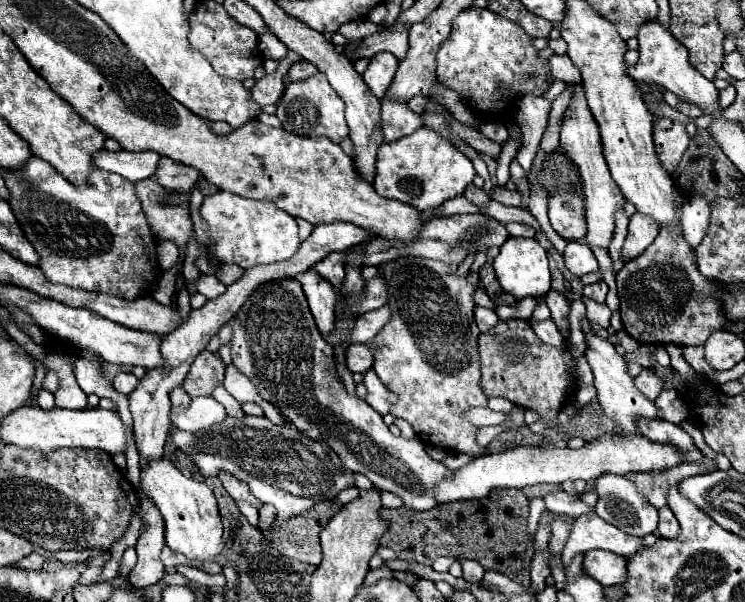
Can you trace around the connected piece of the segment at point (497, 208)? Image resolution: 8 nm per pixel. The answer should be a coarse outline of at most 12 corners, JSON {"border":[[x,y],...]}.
{"border":[[490,200],[486,214],[494,220],[528,224],[542,230],[538,220],[522,208]]}

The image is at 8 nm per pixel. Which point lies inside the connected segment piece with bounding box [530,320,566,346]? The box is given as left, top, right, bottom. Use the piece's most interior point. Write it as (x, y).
(546, 330)

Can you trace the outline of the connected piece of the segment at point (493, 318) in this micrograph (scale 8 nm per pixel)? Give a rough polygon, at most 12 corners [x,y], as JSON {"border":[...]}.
{"border":[[476,308],[476,324],[488,334],[500,322],[494,310]]}

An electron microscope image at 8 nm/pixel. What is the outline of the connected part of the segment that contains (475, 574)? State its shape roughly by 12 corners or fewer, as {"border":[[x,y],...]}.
{"border":[[462,560],[466,582],[480,584],[484,568],[472,560]]}

